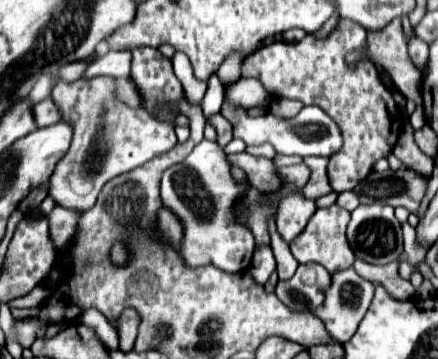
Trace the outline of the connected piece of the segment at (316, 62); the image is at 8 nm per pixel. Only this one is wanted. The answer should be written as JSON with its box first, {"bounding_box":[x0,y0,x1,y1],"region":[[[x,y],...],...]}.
{"bounding_box":[241,19,399,175],"region":[[[339,19],[325,39],[305,35],[299,43],[275,41],[251,53],[241,65],[241,75],[259,79],[269,95],[301,101],[303,105],[317,105],[341,127],[345,143],[343,149],[331,157],[331,171],[365,169],[363,175],[367,175],[377,159],[387,157],[399,135],[397,105],[393,95],[379,81],[375,65],[369,59],[361,59],[355,65],[345,61],[347,53],[363,51],[365,45],[367,31],[355,21]]]}

